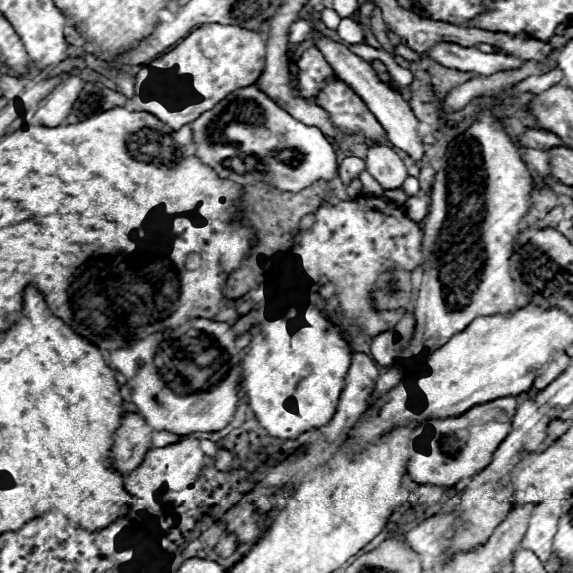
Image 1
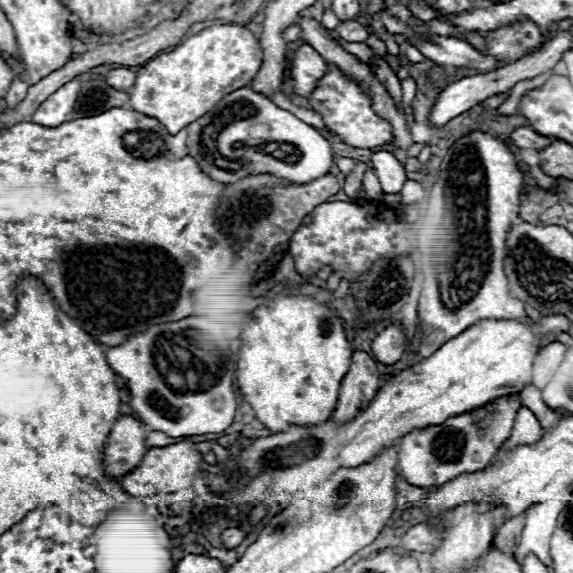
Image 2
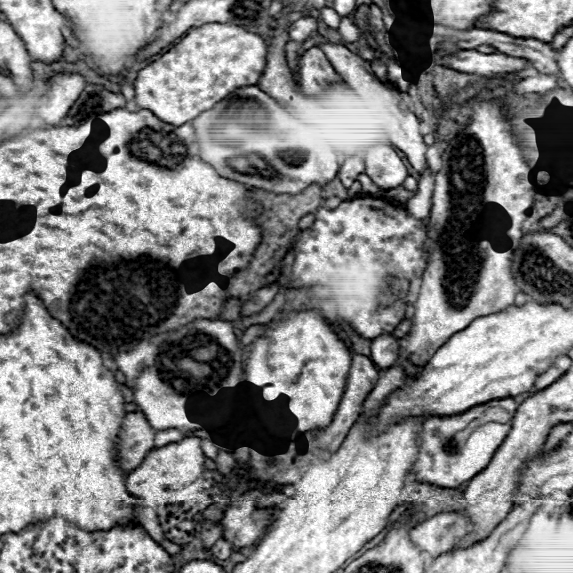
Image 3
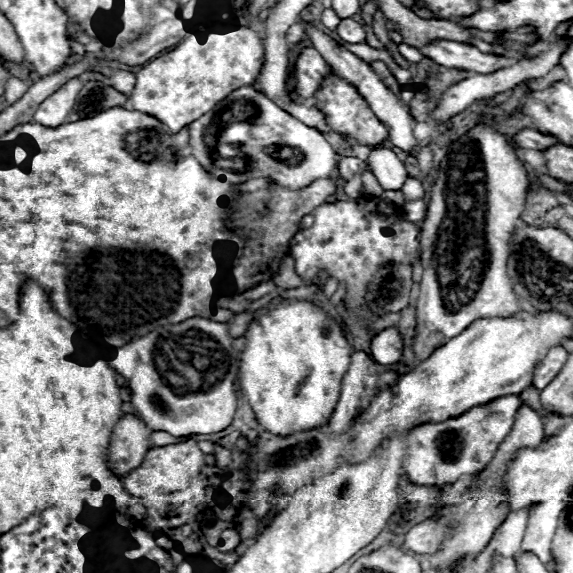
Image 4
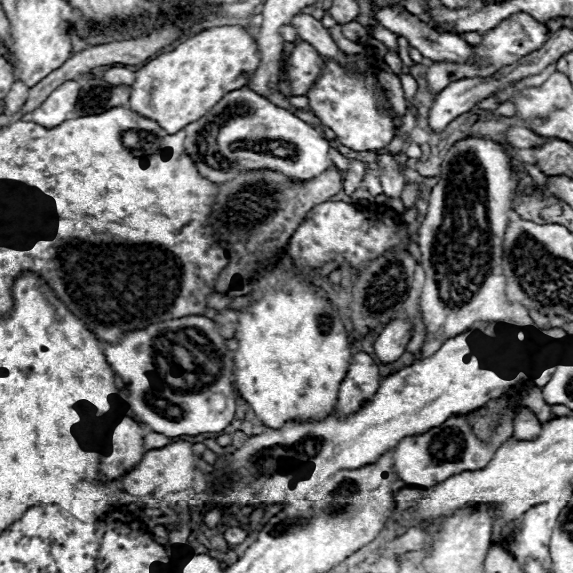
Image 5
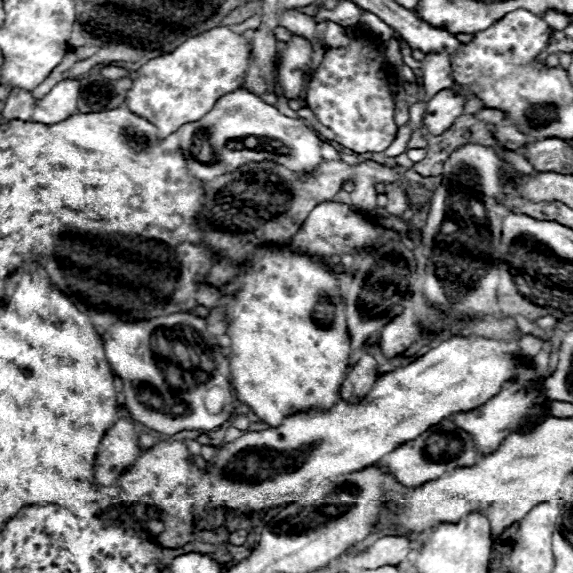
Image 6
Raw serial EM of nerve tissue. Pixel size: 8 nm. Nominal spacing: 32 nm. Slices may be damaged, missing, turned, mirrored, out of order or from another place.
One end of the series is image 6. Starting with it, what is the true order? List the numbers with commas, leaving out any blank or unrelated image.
6, 5, 2, 4, 1, 3

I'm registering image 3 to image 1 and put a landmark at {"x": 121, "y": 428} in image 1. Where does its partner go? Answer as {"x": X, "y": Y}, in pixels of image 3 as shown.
{"x": 121, "y": 428}

